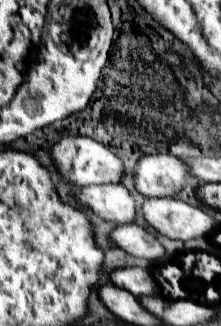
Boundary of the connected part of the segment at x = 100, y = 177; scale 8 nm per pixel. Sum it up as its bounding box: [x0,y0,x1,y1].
[51,138,125,186]

